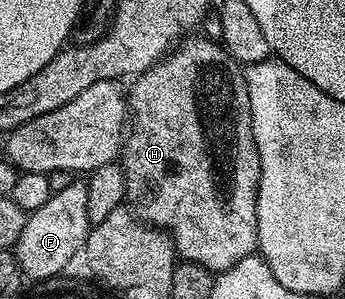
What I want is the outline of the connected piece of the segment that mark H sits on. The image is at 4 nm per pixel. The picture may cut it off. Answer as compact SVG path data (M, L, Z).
M196 34L171 49L167 56L162 57L154 66L150 66L150 70L135 77L131 84L130 91L127 93L130 109L130 131L127 133L122 149L122 167L126 178L127 199L135 207L147 212L148 217L151 217L152 220L160 221L161 224L172 227L177 250L184 252L185 256L192 257L198 266L209 268L213 274L230 270L230 266L242 262L242 258L253 255L258 248L256 195L260 181L260 157L252 137L250 94L246 94L244 68L236 63L236 59L225 50L223 44L208 40L203 34Z

